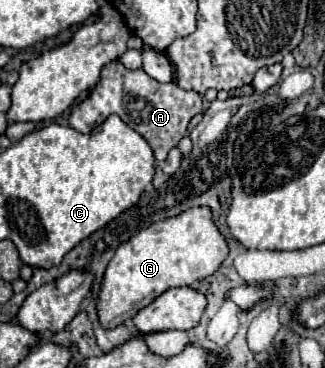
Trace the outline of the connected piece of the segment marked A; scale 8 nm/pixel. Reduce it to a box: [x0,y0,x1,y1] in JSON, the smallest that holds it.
[68,61,202,165]

